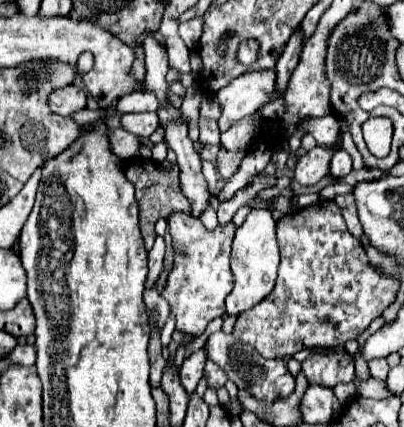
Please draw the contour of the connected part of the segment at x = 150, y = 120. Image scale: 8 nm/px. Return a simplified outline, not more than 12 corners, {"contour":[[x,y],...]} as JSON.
{"contour":[[154,112],[124,114],[122,128],[148,138],[158,126]]}

